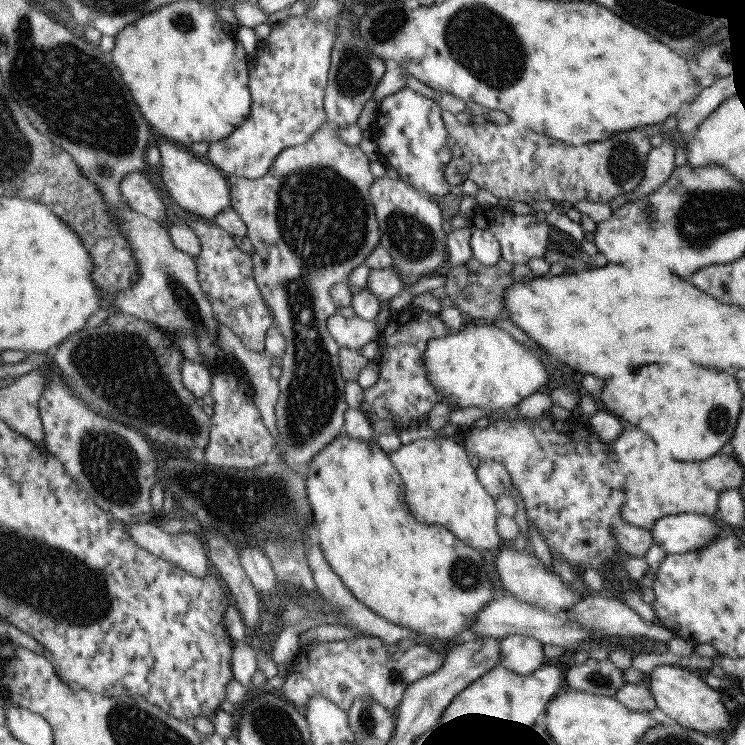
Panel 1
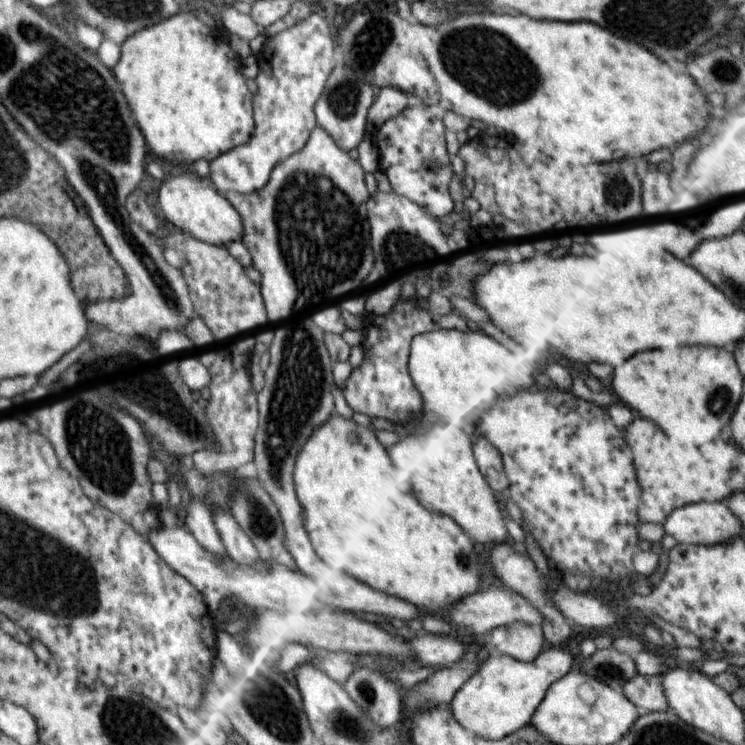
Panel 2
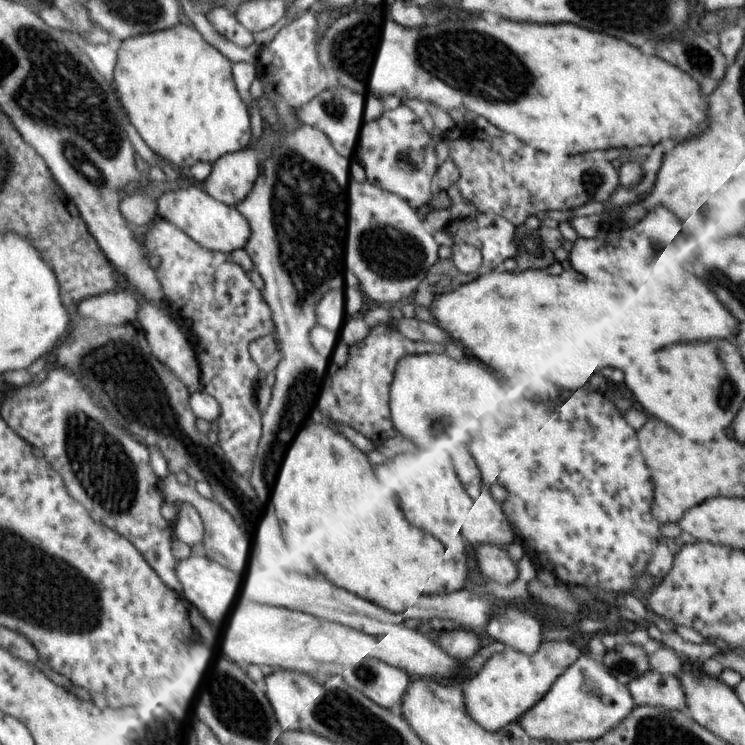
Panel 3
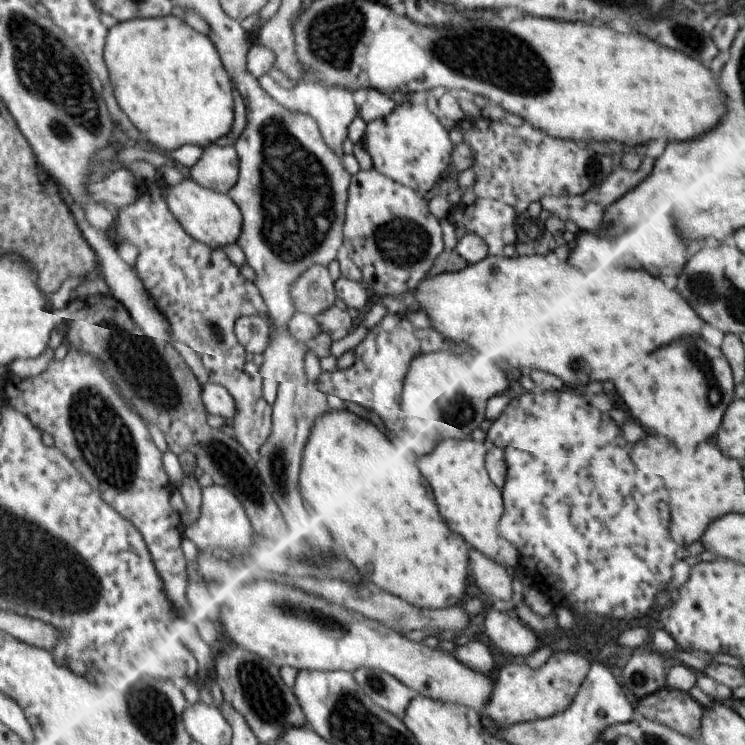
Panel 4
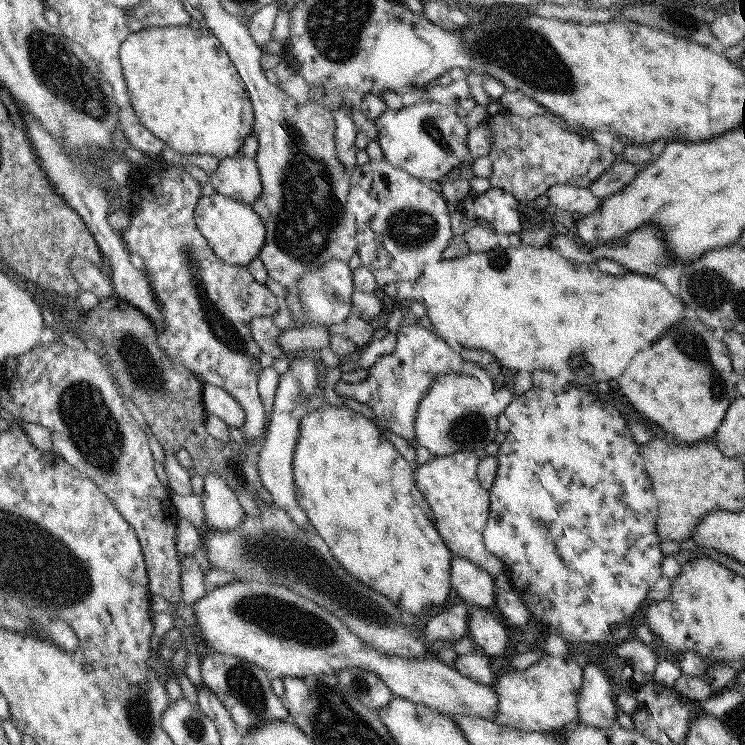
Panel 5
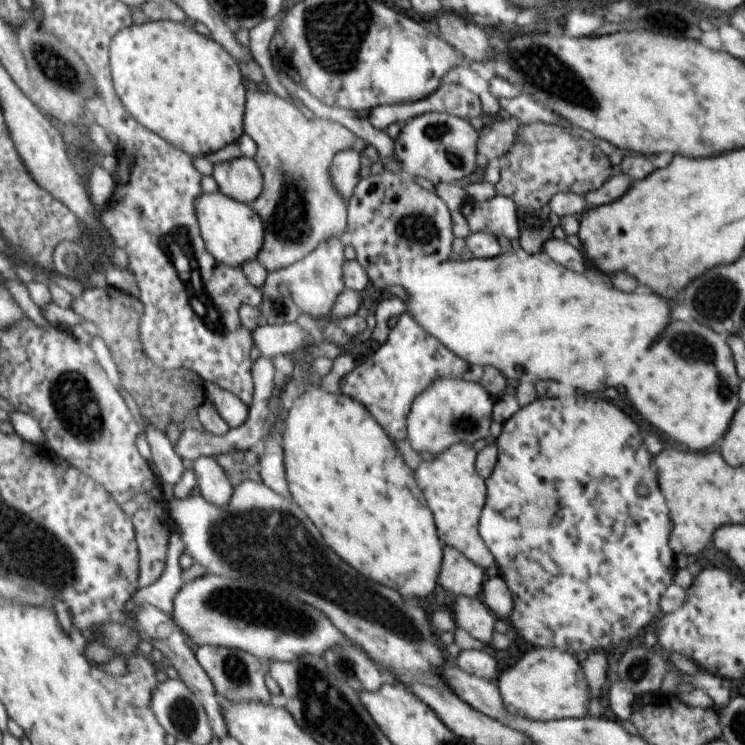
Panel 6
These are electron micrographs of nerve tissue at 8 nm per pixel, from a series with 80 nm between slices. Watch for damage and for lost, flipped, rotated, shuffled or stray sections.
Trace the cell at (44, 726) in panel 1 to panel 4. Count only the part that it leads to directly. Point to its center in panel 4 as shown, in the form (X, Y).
(10, 713)

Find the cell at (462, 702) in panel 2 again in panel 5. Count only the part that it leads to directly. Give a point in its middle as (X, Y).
(543, 698)

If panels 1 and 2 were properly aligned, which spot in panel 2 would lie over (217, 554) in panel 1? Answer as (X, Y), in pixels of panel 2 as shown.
(210, 549)

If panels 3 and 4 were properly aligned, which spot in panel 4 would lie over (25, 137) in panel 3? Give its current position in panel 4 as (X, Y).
(17, 123)

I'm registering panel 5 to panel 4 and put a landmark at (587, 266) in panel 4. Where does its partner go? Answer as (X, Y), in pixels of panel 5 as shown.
(594, 254)

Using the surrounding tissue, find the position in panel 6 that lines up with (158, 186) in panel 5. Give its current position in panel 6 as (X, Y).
(153, 178)

